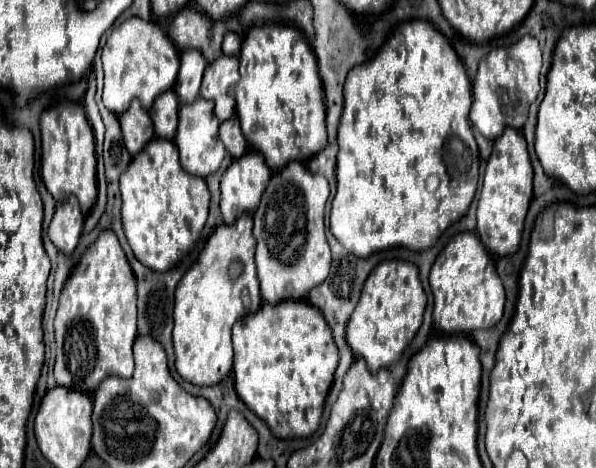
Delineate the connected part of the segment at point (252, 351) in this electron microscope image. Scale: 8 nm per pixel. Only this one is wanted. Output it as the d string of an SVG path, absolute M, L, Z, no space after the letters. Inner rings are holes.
M294 300L276 306L262 304L258 312L234 324L232 344L234 386L244 404L262 418L278 438L314 434L338 366L338 350L320 310Z

